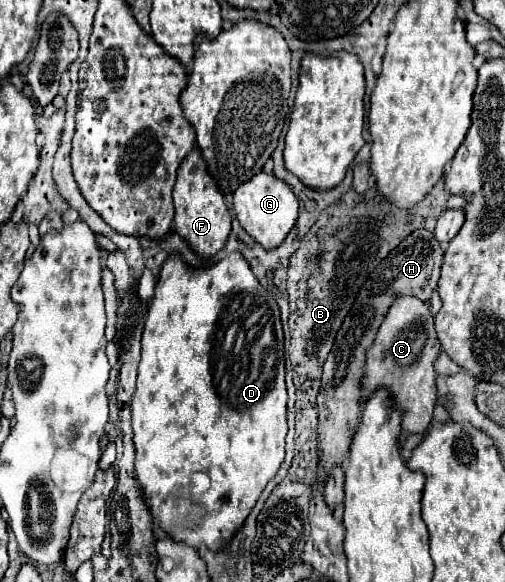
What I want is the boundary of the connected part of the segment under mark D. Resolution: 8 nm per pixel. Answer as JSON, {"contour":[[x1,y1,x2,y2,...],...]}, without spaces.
{"contour":[[230,253,228,257,220,259,216,265,196,271,184,265,178,255,170,255,170,259,160,269,154,301,148,309,148,317,146,317,146,325,142,333,142,359,138,367,138,383,136,383,136,393,132,399,132,427,134,427,134,445,136,445,134,477,154,517,158,539,170,537,176,543,184,543,194,549,204,545,210,551,220,551,228,547,230,539,236,535,238,529,242,529,260,493,264,491,268,481,276,477,284,461,284,455,286,455,284,439,288,433,286,403,288,403,288,393,284,383,284,335,282,335,282,323,280,323,280,309,274,297,270,297,260,287,256,277,252,277,250,265,244,261,244,257,240,257,240,253]]}

